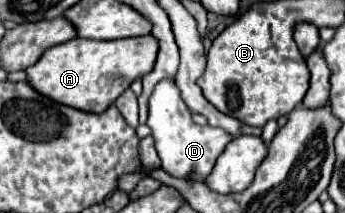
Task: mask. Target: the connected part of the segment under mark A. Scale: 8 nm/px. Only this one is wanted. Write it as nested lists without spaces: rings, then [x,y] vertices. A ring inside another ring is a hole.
[[[136,37],[136,39],[116,39],[116,41],[94,41],[94,39],[70,39],[62,45],[50,47],[44,51],[42,59],[36,61],[36,65],[26,69],[26,81],[36,89],[40,95],[60,103],[68,105],[86,113],[102,113],[106,111],[108,105],[116,101],[116,97],[130,87],[130,83],[138,77],[144,77],[146,71],[152,71],[152,63],[156,61],[156,41],[146,37]]]

